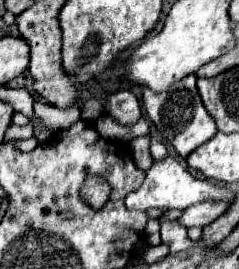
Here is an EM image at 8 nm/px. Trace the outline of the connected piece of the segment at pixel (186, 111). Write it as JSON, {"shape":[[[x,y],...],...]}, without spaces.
{"shape":[[[188,75],[186,79],[174,83],[172,91],[162,91],[162,93],[152,93],[150,89],[144,89],[142,95],[144,109],[150,117],[150,121],[156,125],[156,129],[172,143],[176,153],[180,157],[188,157],[196,147],[206,143],[216,135],[216,123],[210,117],[210,113],[204,109],[202,99],[196,89],[196,75]]]}

